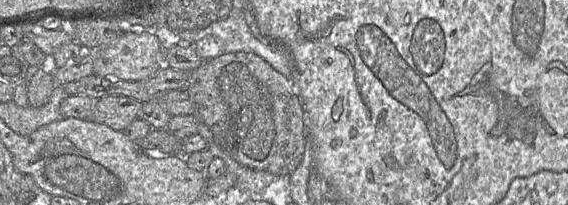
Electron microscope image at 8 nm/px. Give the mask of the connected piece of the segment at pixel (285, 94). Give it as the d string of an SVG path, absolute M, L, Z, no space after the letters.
M232 52L206 60L202 63L202 65L190 73L189 85L186 91L195 104L195 117L197 120L203 122L211 130L216 145L238 164L253 170L266 171L275 177L280 177L285 175L290 176L303 160L305 152L306 128L305 114L303 112L300 99L294 94L294 88L291 80L276 71L270 64L258 55L247 52Z

